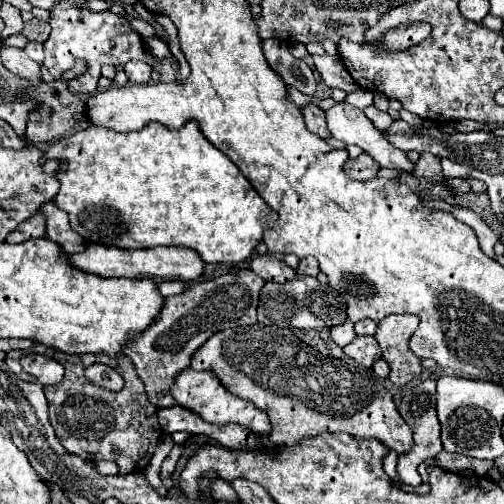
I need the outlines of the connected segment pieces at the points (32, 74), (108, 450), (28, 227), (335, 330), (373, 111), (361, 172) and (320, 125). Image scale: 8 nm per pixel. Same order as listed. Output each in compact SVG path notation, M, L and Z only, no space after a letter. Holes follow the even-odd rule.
M5 44L1 46L1 64L17 74L19 78L25 78L25 80L33 80L35 84L41 82L41 64L31 60L23 50L19 48L7 48Z
M35 344L31 352L53 356L65 366L65 376L59 384L43 386L45 398L49 402L49 420L63 448L87 462L115 460L119 474L129 474L135 470L139 472L147 468L161 440L161 428L157 422L157 408L147 400L145 386L137 376L133 362L123 354L117 354L117 358L109 358L107 354L61 354L59 350L49 350L47 346L39 344ZM95 362L115 368L125 378L125 388L111 392L87 380L83 372Z
M39 212L33 218L25 220L13 234L9 234L7 242L19 244L19 242L25 242L29 238L41 238L41 236L45 236L45 216Z
M343 322L341 326L333 326L331 328L331 338L333 338L333 342L337 344L337 346L347 346L349 342L353 342L353 338L355 338L357 334L355 334L355 330L353 330L353 322Z
M369 106L363 110L367 114L367 118L381 130L381 132L387 132L389 126L393 124L393 118L387 114L387 112L379 112L375 106Z
M361 154L357 158L351 158L347 164L345 164L345 172L349 178L355 178L355 180L371 180L377 176L377 172L381 170L379 162L375 162L369 154Z
M309 104L309 106L305 106L301 112L303 112L303 116L305 116L307 128L309 128L313 134L317 134L319 138L329 138L329 136L331 136L329 130L327 130L327 124L325 124L325 114L323 114L323 110L319 110L317 106Z

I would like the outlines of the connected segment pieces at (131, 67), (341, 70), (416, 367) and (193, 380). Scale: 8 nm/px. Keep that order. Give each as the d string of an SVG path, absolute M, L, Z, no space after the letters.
M131 60L125 64L125 74L129 78L129 82L133 84L147 84L151 80L151 66L145 64L145 62L139 62L139 60Z
M313 56L313 60L315 60L315 68L319 70L323 82L329 88L339 88L345 94L359 90L357 82L353 82L353 78L349 76L349 72L345 70L345 66L339 58L335 58L335 56Z
M393 314L379 322L375 338L383 350L383 360L389 364L389 380L397 386L415 382L421 374L419 358L409 350L409 338L417 326L415 314Z
M191 368L183 370L177 374L175 378L175 384L171 386L171 394L173 398L177 400L179 406L199 414L203 420L211 422L211 424L229 424L229 422L237 422L245 428L249 428L257 438L259 436L267 436L271 432L271 424L269 424L269 418L263 410L259 410L257 406L253 406L253 402L247 402L247 400L241 400L237 396L233 396L231 392L227 392L219 378L213 374L213 372L195 372Z

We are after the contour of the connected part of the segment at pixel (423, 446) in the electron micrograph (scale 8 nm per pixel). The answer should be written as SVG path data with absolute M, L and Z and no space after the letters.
M423 380L421 384L409 388L403 394L403 400L399 404L399 414L403 416L403 420L413 430L413 448L407 454L399 454L397 474L399 474L399 480L403 484L419 486L421 484L421 476L417 472L417 466L421 462L425 462L425 460L435 458L443 450L441 438L439 438L439 420L437 420L437 412L435 412L435 380Z

